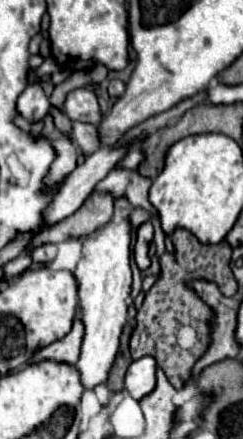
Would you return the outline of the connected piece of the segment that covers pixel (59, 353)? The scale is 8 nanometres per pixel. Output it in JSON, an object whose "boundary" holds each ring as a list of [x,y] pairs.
{"boundary":[[[78,313],[78,317],[74,319],[74,325],[72,325],[72,331],[64,339],[58,339],[52,345],[38,351],[34,361],[54,359],[54,361],[64,361],[64,363],[76,363],[76,359],[80,357],[82,339],[84,339],[84,323],[82,323],[80,313]]]}

